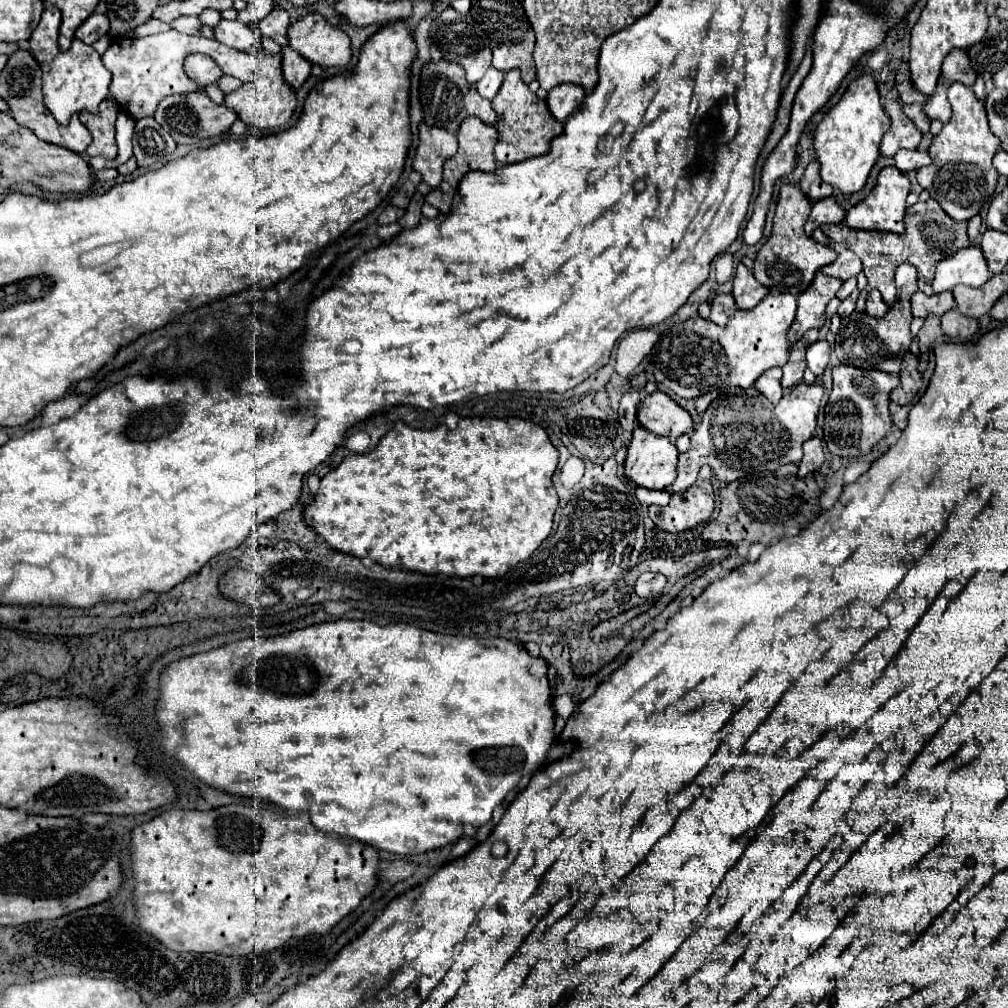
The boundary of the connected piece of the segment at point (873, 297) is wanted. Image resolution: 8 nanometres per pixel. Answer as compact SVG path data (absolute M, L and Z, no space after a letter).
M870 290L868 296L866 296L866 312L872 316L872 318L882 318L886 312L888 312L888 306L886 302L880 298L880 292L878 290Z

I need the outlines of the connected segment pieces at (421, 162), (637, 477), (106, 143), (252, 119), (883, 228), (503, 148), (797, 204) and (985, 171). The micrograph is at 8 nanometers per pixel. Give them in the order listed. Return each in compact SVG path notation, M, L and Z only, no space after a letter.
M420 124L420 144L414 160L414 170L422 174L422 180L430 188L438 188L442 182L442 166L458 150L456 134L444 128Z
M642 426L634 428L628 456L624 462L624 476L634 484L664 490L676 480L678 448L670 438L660 438Z
M104 100L100 106L100 114L90 114L88 110L80 112L82 124L92 134L92 144L86 148L86 156L102 156L106 160L114 160L116 140L114 140L114 124L120 114L120 108L112 100Z
M262 48L256 56L260 62L256 78L252 82L242 84L238 90L226 94L224 104L232 108L248 126L256 126L261 130L284 126L296 108L296 92L292 90L292 86L288 86L288 82L282 76L282 54L268 54Z
M896 166L882 168L876 188L854 208L846 212L846 224L860 230L880 230L880 232L904 232L904 216L906 216L906 196L910 194L910 178L900 172Z
M510 70L506 74L500 94L496 94L496 98L492 100L492 108L498 114L496 130L500 134L500 140L494 148L494 156L500 166L548 154L552 138L556 138L562 132L562 124L550 114L548 104L528 90L528 86L520 80L518 70Z
M784 184L780 188L772 236L758 250L754 268L752 268L756 280L766 288L770 288L772 294L782 294L782 292L790 292L794 296L802 294L814 280L816 272L838 258L838 254L830 246L818 244L814 238L806 236L804 224L810 216L810 208L812 208L812 202L806 198L806 194L798 186Z
M956 82L948 88L948 100L952 104L952 118L944 124L942 132L934 136L928 148L932 164L920 168L916 180L934 200L940 202L950 218L968 222L982 210L996 190L998 172L992 166L992 158L1000 150L1000 140L990 132L984 102L974 96L972 88Z

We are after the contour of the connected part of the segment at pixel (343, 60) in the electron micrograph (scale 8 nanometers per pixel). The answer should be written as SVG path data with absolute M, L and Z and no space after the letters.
M310 12L300 16L298 20L294 20L288 28L288 46L294 48L300 56L304 56L306 60L320 64L320 66L346 66L352 58L352 50L350 50L350 38L344 30L332 26L330 22L326 22L326 18L318 12Z

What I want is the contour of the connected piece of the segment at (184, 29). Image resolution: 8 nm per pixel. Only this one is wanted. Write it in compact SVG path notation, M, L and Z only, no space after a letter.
M180 16L180 18L176 18L176 20L172 22L172 28L178 30L178 32L182 32L182 34L198 36L202 24L200 24L198 16Z

